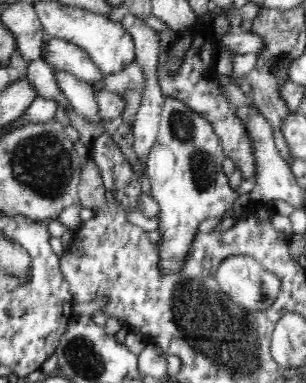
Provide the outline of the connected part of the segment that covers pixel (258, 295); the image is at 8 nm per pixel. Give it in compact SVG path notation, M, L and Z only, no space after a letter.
M230 255L224 258L215 272L220 290L230 297L240 308L252 314L268 310L275 302L280 291L280 277L264 269L262 264L252 256Z

